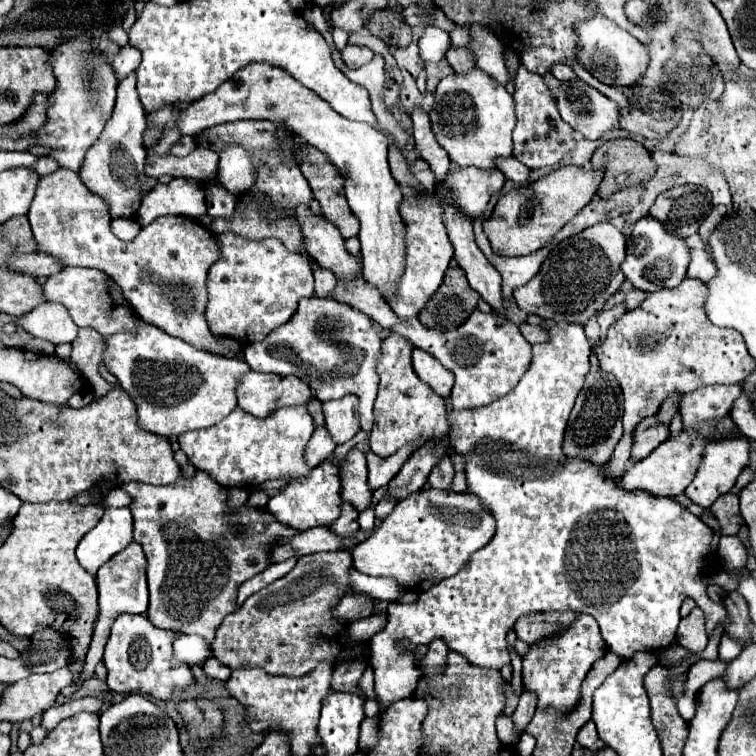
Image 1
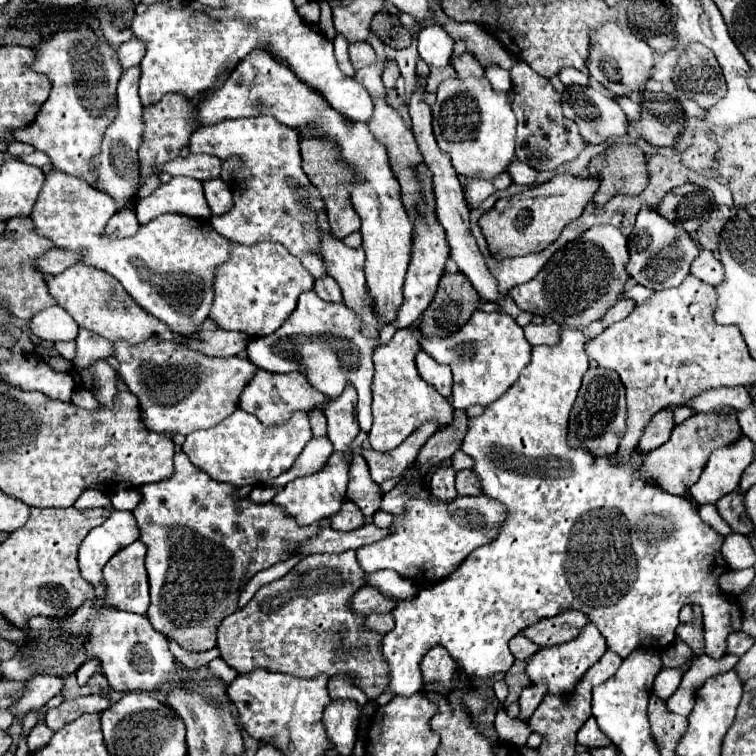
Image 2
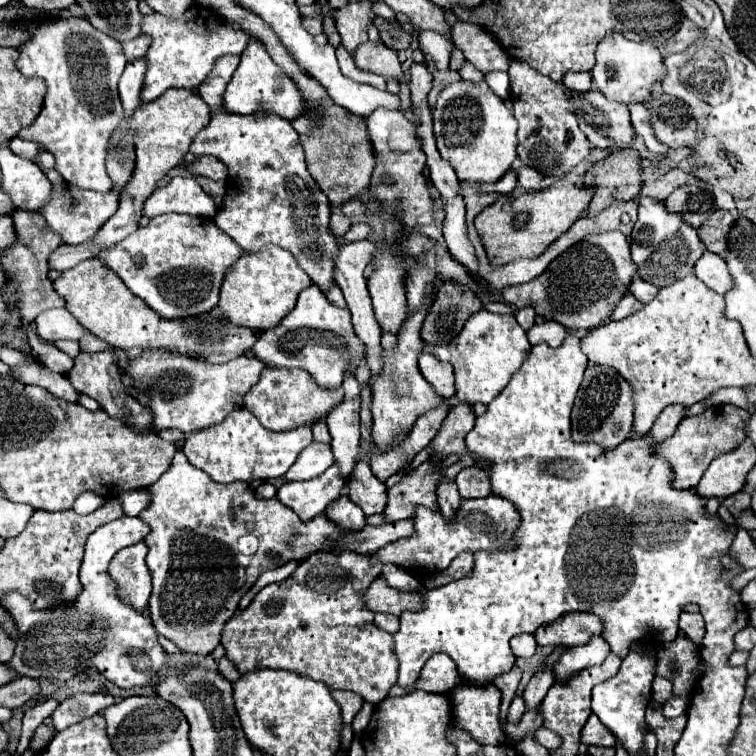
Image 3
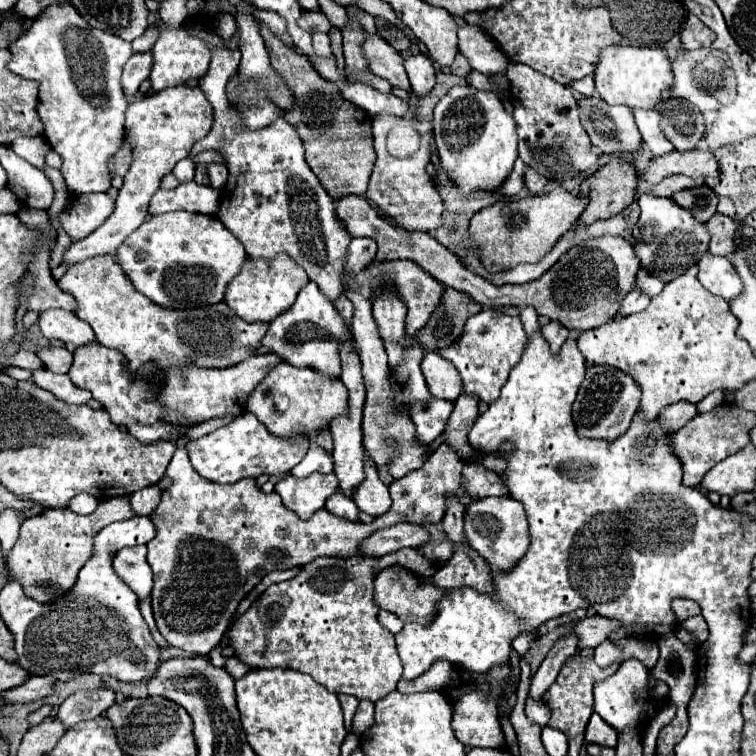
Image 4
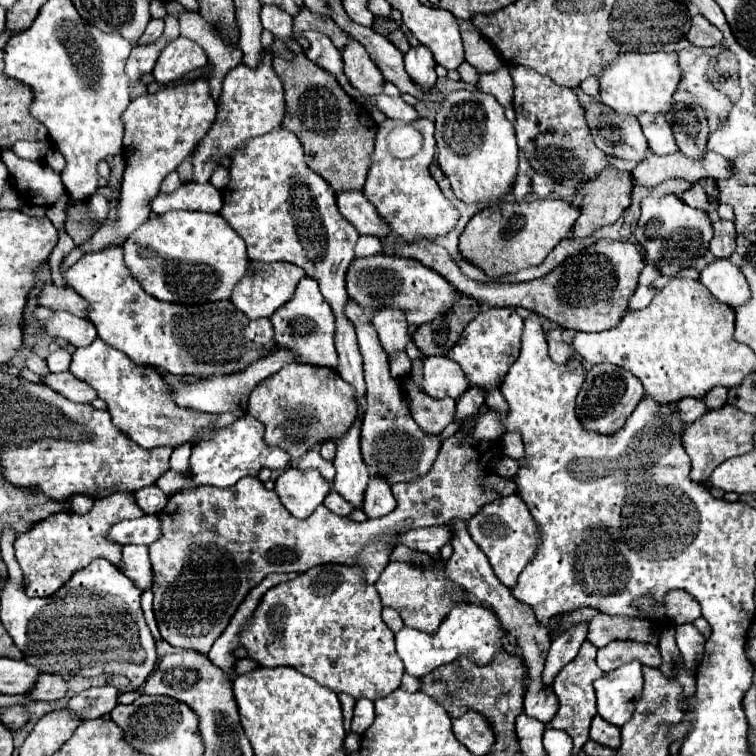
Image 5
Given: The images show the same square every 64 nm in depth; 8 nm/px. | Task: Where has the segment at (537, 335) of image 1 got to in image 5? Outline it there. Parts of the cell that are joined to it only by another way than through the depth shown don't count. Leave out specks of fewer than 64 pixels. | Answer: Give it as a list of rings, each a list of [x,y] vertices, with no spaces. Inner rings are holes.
[[[552,328],[548,332],[548,346],[550,346],[550,358],[556,364],[564,364],[572,356],[570,344],[562,340],[562,328]]]

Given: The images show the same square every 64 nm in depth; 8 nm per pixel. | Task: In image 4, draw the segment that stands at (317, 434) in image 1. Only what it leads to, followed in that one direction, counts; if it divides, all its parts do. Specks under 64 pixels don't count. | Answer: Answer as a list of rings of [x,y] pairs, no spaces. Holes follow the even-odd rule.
[[[312,444],[306,452],[306,456],[302,458],[300,464],[296,464],[292,468],[292,474],[296,478],[304,478],[304,476],[310,476],[312,472],[322,472],[322,474],[330,474],[334,470],[334,464],[332,464],[332,456],[328,452],[322,452],[320,446]]]

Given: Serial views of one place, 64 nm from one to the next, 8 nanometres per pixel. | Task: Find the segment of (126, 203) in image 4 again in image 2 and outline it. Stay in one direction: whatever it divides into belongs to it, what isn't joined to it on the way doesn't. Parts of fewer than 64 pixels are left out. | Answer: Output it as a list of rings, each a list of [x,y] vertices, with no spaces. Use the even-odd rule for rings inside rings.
[[[168,94],[158,104],[144,108],[144,112],[142,112],[144,132],[142,132],[142,144],[140,144],[140,174],[142,174],[140,184],[144,184],[144,178],[148,178],[156,172],[154,168],[160,168],[166,162],[178,158],[180,150],[184,146],[188,146],[190,136],[196,130],[190,124],[192,116],[196,114],[196,108],[198,108],[198,104],[182,94]],[[134,198],[134,202],[128,208],[116,212],[108,220],[108,224],[104,228],[104,234],[110,236],[110,238],[126,238],[126,236],[136,234],[138,228],[140,228],[140,224],[138,224],[138,218],[136,218],[136,210],[134,208],[136,208],[136,198]],[[52,248],[50,252],[46,252],[44,256],[40,256],[40,260],[36,260],[36,266],[44,272],[44,274],[60,274],[66,268],[70,268],[72,264],[78,262],[78,254],[72,250],[60,250],[60,248]]]

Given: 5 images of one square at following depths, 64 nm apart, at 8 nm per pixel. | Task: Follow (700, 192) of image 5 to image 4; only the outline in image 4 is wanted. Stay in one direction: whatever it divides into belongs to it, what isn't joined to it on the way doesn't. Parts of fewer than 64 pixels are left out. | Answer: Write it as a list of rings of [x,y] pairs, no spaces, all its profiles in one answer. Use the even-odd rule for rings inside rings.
[[[706,184],[696,186],[692,190],[680,190],[672,196],[676,200],[676,204],[680,204],[682,208],[688,208],[698,220],[706,222],[710,220],[712,214],[716,214],[716,206],[718,206],[718,196],[714,194],[714,190]]]

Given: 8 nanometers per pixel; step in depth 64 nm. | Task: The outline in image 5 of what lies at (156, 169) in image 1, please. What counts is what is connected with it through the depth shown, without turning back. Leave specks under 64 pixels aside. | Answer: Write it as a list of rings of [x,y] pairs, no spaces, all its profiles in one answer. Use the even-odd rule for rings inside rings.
[[[218,166],[218,168],[214,170],[212,178],[210,178],[210,182],[212,182],[218,190],[222,190],[222,188],[228,184],[228,180],[230,180],[230,172],[228,172],[228,168],[224,168],[224,166]]]

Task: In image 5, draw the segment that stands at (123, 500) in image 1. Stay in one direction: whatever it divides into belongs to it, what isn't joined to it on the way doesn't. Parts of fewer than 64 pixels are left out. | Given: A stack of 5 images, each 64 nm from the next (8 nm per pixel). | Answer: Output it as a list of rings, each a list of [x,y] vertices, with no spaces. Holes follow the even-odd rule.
[[[156,484],[138,490],[136,494],[136,504],[146,512],[146,514],[160,514],[168,502],[168,494],[164,494]]]

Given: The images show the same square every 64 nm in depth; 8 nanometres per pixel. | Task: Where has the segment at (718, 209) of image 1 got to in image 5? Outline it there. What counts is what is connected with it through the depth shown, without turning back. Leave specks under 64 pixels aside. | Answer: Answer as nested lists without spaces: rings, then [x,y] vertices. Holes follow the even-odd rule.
[[[718,220],[712,226],[714,226],[714,240],[710,242],[710,252],[716,258],[730,258],[736,250],[737,231],[734,222]]]

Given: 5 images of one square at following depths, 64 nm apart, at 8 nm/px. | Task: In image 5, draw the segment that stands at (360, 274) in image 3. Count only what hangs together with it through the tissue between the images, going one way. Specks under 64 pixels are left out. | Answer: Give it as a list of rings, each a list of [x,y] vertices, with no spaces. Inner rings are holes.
[[[360,236],[360,240],[356,242],[356,256],[372,256],[372,254],[378,254],[380,250],[382,250],[382,244],[374,236]],[[372,324],[356,326],[356,334],[360,342],[360,352],[364,356],[364,376],[366,376],[366,408],[362,418],[362,440],[360,440],[364,464],[370,468],[370,476],[384,478],[390,484],[418,480],[428,474],[428,468],[432,468],[438,450],[442,446],[442,438],[428,436],[412,420],[406,396],[398,380],[390,376],[388,354],[382,350],[374,326]]]

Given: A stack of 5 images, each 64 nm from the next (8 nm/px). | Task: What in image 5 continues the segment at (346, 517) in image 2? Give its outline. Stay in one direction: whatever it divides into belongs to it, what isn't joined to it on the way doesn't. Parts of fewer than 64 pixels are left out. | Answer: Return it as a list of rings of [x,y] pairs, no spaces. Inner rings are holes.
[[[336,490],[328,492],[328,496],[324,498],[324,506],[328,506],[338,516],[348,516],[352,512],[352,506]]]

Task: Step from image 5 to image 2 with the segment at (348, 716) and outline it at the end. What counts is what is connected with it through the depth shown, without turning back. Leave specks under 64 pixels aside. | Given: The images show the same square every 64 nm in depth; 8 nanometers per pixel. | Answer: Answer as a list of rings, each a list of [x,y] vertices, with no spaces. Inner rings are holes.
[[[336,676],[328,682],[328,692],[330,692],[332,700],[352,700],[352,702],[356,702],[358,708],[362,708],[368,702],[368,698],[362,694],[362,690],[352,686],[352,682],[342,676]]]

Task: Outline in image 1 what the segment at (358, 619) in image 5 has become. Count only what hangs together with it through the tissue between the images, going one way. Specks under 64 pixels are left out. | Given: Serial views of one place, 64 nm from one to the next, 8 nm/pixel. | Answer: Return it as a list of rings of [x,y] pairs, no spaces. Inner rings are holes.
[[[350,550],[320,552],[320,554],[310,554],[310,556],[298,558],[298,564],[284,578],[258,590],[236,612],[228,614],[222,620],[220,628],[216,630],[216,638],[212,642],[214,656],[232,670],[262,668],[268,674],[284,674],[284,676],[306,676],[320,662],[328,662],[332,666],[338,666],[342,662],[364,662],[366,666],[370,666],[370,652],[368,652],[370,644],[352,640],[348,622],[336,620],[332,616],[338,602],[350,590],[348,574],[352,568],[354,568],[354,564],[352,564]]]

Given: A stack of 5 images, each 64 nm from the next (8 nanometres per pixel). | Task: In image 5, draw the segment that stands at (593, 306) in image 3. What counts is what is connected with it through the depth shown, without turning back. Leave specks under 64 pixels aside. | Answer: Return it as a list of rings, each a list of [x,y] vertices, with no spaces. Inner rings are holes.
[[[360,190],[338,192],[336,200],[338,200],[338,210],[342,212],[342,216],[350,224],[354,224],[354,228],[360,234],[376,236],[384,244],[384,238],[388,236],[388,226],[384,224],[384,220],[380,220],[374,206],[364,198]],[[420,238],[414,244],[396,244],[388,246],[384,244],[384,254],[394,256],[408,256],[418,262],[424,262],[424,266],[440,272],[450,284],[456,286],[466,296],[472,296],[480,304],[488,306],[522,306],[538,316],[544,316],[552,322],[556,322],[562,328],[614,328],[620,324],[624,314],[628,312],[628,300],[632,292],[636,292],[638,276],[642,268],[646,266],[642,252],[630,244],[630,242],[616,242],[616,240],[600,240],[592,248],[564,260],[556,270],[552,270],[548,276],[536,278],[532,282],[520,282],[520,284],[480,284],[470,280],[460,272],[460,268],[454,264],[450,254],[438,246],[436,242],[428,242]]]

